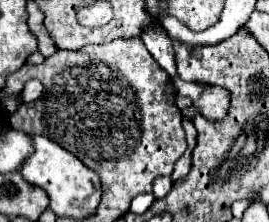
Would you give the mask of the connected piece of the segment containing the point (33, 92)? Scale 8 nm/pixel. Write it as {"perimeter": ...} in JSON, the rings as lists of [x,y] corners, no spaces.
{"perimeter":[[[28,81],[26,87],[24,87],[24,103],[36,101],[36,99],[40,97],[40,93],[42,93],[42,83],[38,83],[38,81]]]}

